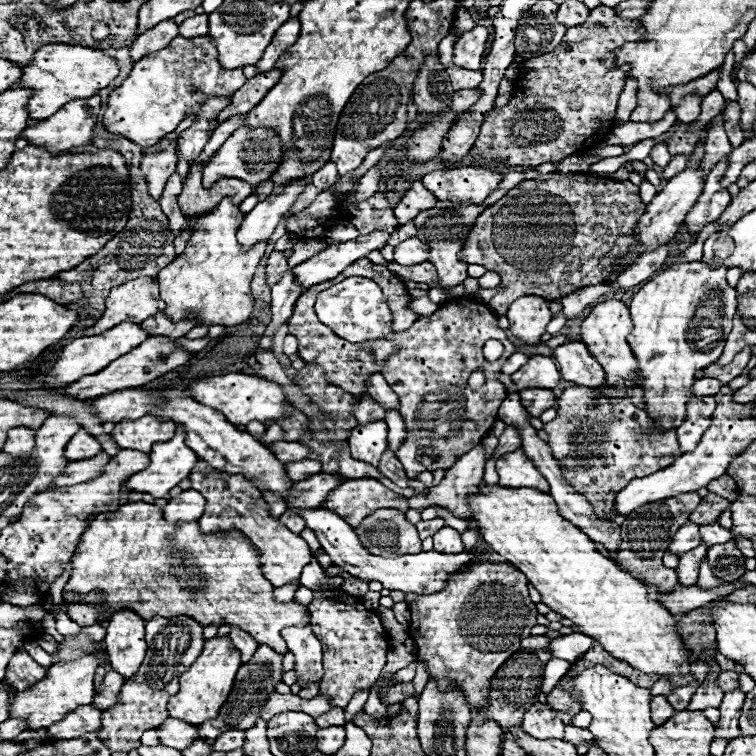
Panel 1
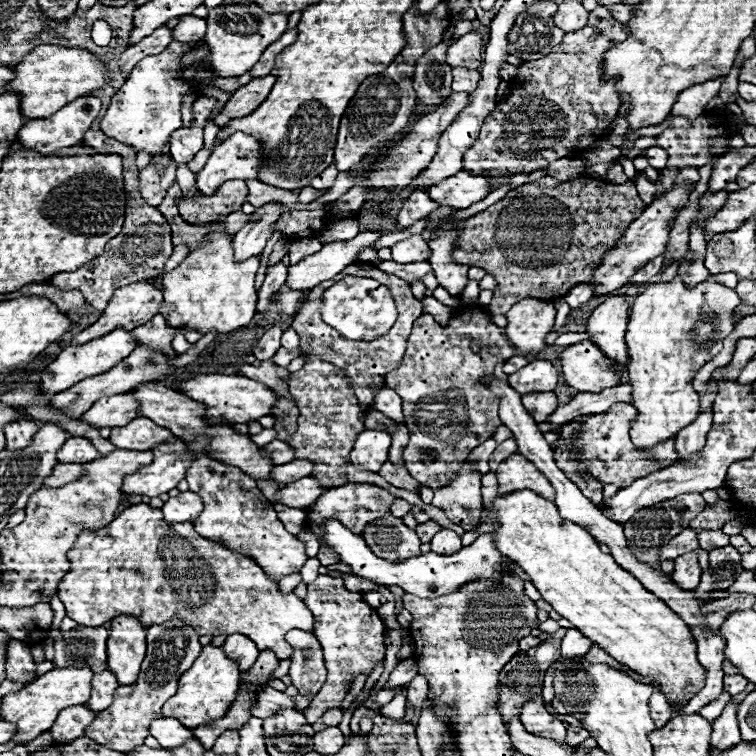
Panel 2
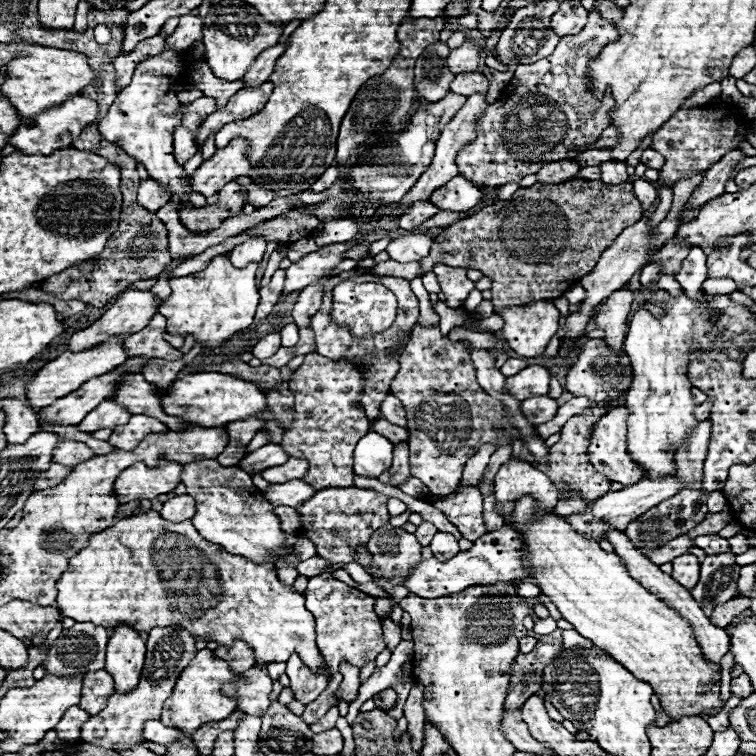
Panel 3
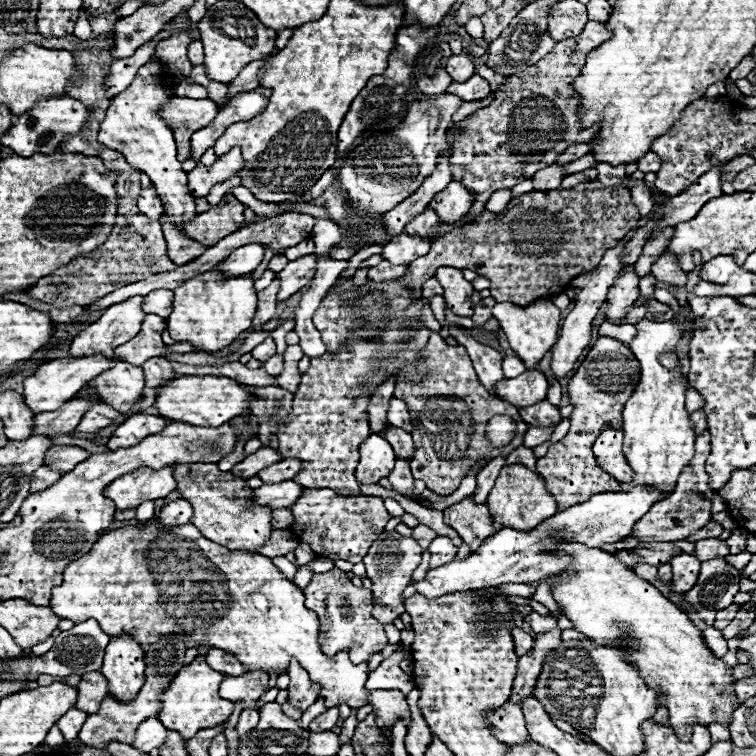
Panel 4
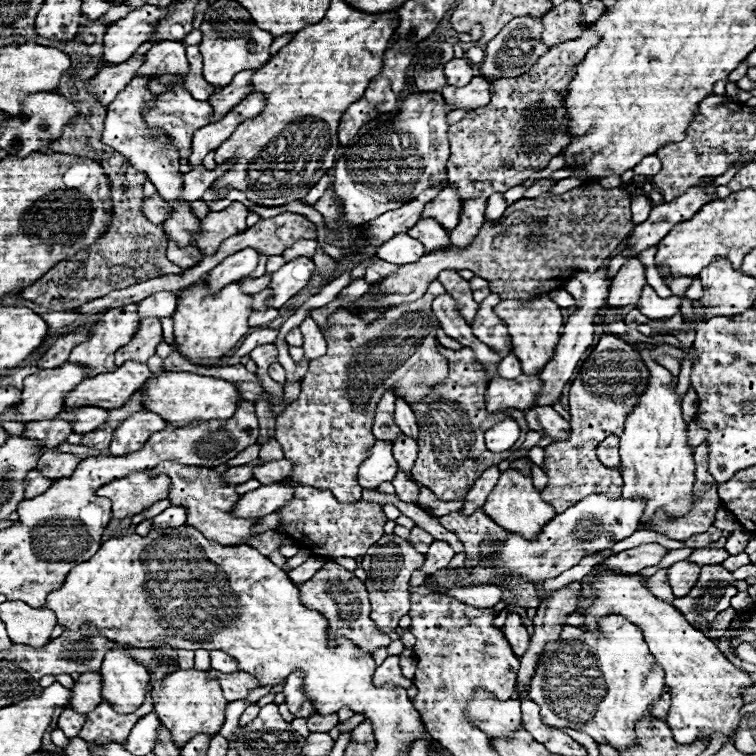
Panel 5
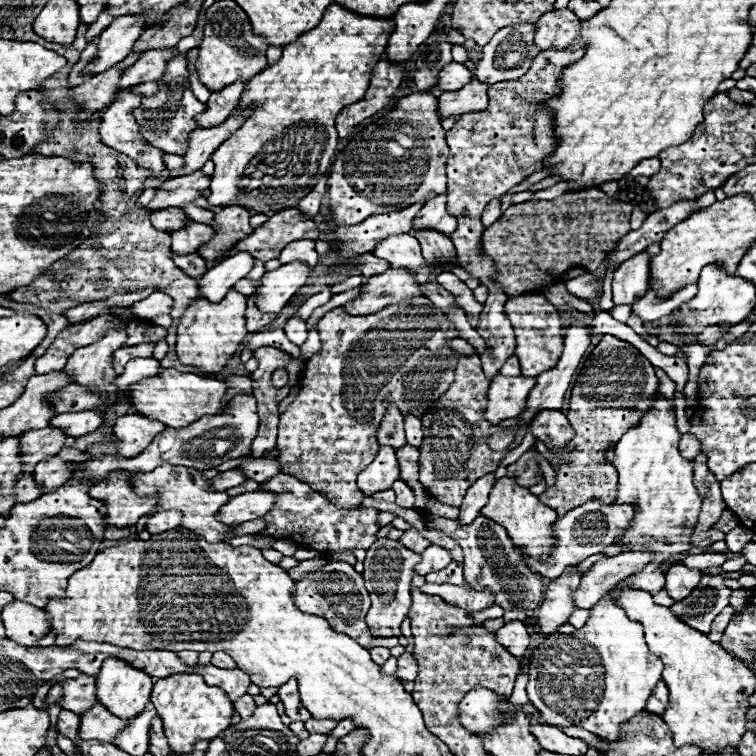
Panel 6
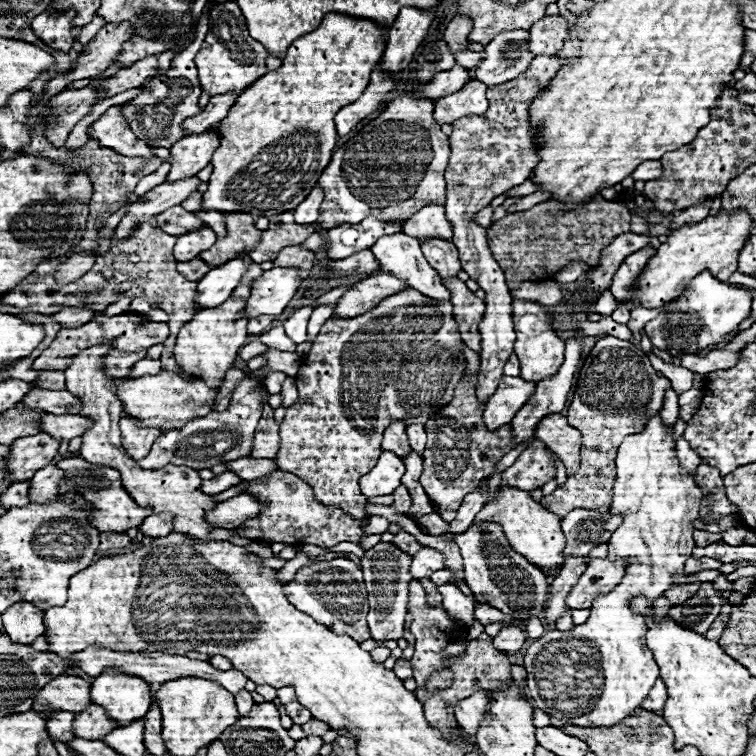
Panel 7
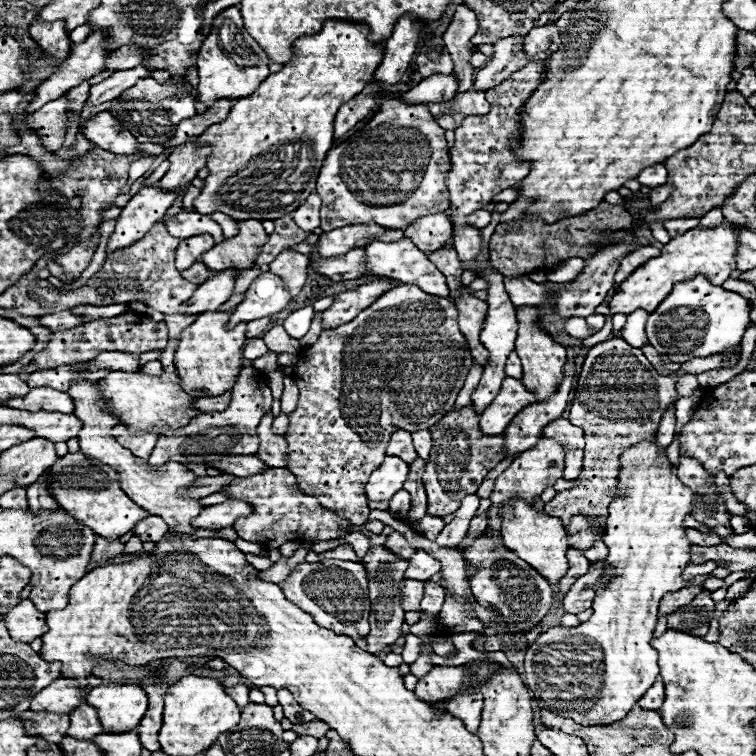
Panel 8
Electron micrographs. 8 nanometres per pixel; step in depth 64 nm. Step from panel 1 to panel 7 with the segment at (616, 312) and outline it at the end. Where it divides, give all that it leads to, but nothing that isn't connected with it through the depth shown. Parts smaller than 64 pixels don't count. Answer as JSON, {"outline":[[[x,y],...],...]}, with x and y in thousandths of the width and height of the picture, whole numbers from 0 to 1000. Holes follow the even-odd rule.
{"outline":[[[854,325],[852,331],[844,331],[841,336],[833,336],[817,354],[817,360],[812,362],[812,373],[807,378],[807,386],[812,389],[815,397],[828,397],[833,394],[833,386],[828,384],[831,378],[839,376],[839,368],[849,360],[849,354],[854,352],[857,341],[868,336],[868,328],[862,325]]]}

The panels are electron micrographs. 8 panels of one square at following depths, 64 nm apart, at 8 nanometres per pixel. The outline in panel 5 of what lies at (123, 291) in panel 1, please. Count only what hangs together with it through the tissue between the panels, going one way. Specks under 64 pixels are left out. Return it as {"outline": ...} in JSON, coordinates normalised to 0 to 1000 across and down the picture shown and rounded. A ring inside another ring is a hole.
{"outline":[[[169,402],[161,407],[148,407],[138,413],[135,426],[130,426],[122,434],[122,444],[103,455],[90,479],[101,479],[103,484],[116,484],[122,495],[114,495],[114,500],[122,500],[127,495],[140,495],[151,484],[151,466],[164,458],[164,452],[172,452],[177,439],[183,437],[185,418],[180,413],[180,402]]]}

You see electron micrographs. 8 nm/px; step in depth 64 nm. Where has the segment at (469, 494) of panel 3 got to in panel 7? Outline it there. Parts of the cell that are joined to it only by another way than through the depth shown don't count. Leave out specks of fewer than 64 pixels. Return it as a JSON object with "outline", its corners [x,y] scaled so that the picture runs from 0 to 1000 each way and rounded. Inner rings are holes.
{"outline":[[[571,677],[571,680],[566,680],[566,683],[558,683],[553,690],[556,690],[556,696],[561,698],[563,706],[577,706],[577,709],[582,709],[585,704],[593,701],[593,690],[587,690],[577,677]],[[640,690],[635,696],[622,696],[614,706],[603,709],[601,717],[614,735],[616,772],[632,796],[653,802],[667,812],[683,812],[683,820],[698,820],[720,810],[725,796],[725,765],[675,725],[661,693]]]}

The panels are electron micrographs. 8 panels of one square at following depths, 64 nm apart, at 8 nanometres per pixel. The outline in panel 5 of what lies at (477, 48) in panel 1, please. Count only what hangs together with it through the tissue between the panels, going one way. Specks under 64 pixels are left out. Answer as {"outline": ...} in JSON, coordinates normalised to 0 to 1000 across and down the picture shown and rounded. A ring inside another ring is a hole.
{"outline":[[[598,77],[587,87],[587,101],[595,114],[614,114],[627,103],[627,93],[622,90],[622,85],[614,77]]]}

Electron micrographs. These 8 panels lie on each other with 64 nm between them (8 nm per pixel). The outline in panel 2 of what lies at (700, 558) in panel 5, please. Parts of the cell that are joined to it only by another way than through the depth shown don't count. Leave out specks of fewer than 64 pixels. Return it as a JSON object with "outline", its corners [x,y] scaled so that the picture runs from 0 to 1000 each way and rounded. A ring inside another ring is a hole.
{"outline":[[[931,701],[923,706],[923,717],[926,717],[926,725],[929,728],[944,728],[944,725],[952,725],[952,722],[963,722],[966,709],[955,706],[952,701]]]}

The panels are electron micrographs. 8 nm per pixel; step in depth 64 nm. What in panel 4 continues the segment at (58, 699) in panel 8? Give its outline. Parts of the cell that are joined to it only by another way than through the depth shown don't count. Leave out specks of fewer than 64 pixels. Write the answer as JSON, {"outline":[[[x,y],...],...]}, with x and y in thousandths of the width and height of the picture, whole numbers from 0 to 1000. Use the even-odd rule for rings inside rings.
{"outline":[[[114,889],[101,913],[103,913],[101,937],[124,944],[132,937],[132,929],[143,921],[143,902],[132,889]]]}

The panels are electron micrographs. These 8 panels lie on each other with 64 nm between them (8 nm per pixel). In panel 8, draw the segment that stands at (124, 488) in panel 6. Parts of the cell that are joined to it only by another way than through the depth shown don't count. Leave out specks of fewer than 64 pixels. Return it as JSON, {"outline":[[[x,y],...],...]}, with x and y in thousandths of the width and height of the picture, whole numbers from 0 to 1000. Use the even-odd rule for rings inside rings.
{"outline":[[[148,638],[140,648],[130,648],[130,651],[124,651],[124,648],[108,651],[108,646],[106,646],[106,648],[98,648],[98,646],[95,646],[95,648],[87,651],[85,656],[87,656],[85,664],[82,664],[82,656],[79,656],[79,653],[71,656],[74,664],[77,664],[77,669],[85,672],[90,680],[95,680],[106,693],[116,696],[124,706],[130,706],[130,709],[135,709],[135,712],[140,712],[140,714],[153,714],[153,712],[159,712],[161,706],[172,704],[180,690],[185,690],[188,685],[196,683],[196,677],[193,677],[190,672],[180,669],[180,667],[159,648],[156,638]]]}

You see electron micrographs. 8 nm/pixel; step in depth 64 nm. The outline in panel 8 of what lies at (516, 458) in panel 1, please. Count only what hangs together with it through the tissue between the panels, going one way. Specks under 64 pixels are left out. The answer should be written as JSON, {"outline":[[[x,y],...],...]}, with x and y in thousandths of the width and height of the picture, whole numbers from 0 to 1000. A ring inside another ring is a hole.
{"outline":[[[690,659],[675,661],[664,672],[664,712],[669,725],[680,728],[685,738],[698,743],[714,762],[720,762],[728,772],[735,772],[749,757],[751,757],[751,706],[743,696],[743,690],[725,680],[712,680],[701,667],[696,667]],[[635,680],[635,683],[630,683],[630,685],[622,690],[622,698],[619,698],[619,706],[616,706],[614,720],[624,717],[624,712],[635,712],[635,709],[640,706],[640,701],[643,701],[643,680]]]}

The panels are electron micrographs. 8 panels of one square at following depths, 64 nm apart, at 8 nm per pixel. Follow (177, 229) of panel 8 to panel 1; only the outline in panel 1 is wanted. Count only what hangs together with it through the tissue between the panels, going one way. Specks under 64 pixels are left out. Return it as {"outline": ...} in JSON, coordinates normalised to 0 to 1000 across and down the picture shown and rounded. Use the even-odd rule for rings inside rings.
{"outline":[[[230,188],[217,201],[201,201],[188,212],[185,225],[190,230],[190,238],[196,243],[196,257],[201,257],[201,262],[212,265],[217,241],[222,241],[225,230],[233,225],[233,214],[235,209],[230,204]]]}

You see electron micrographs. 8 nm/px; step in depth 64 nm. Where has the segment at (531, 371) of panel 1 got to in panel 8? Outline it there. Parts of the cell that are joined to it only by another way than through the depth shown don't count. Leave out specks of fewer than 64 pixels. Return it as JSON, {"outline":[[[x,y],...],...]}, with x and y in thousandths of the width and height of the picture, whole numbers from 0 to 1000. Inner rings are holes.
{"outline":[[[669,500],[664,505],[664,513],[659,524],[651,529],[651,534],[635,548],[635,569],[646,577],[659,577],[667,571],[672,558],[698,537],[698,532],[706,532],[706,521],[698,519],[688,503]]]}

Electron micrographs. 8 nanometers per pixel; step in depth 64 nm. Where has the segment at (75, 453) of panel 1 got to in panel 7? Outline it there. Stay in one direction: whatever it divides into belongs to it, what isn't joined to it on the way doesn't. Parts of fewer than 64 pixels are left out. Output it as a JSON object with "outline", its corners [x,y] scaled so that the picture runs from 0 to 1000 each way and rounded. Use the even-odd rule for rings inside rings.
{"outline":[[[63,614],[56,622],[50,622],[42,632],[42,648],[40,648],[40,664],[69,664],[77,653],[77,638],[82,635],[85,624],[74,614]]]}

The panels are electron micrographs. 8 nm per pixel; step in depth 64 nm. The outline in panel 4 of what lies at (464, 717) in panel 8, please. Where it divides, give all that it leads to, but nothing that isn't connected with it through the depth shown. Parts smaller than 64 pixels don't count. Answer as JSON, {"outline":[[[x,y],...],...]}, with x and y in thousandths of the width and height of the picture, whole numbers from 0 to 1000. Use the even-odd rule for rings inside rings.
{"outline":[[[669,929],[667,934],[651,939],[651,944],[646,944],[646,966],[669,984],[696,984],[701,976],[693,960],[690,937],[683,929]]]}

